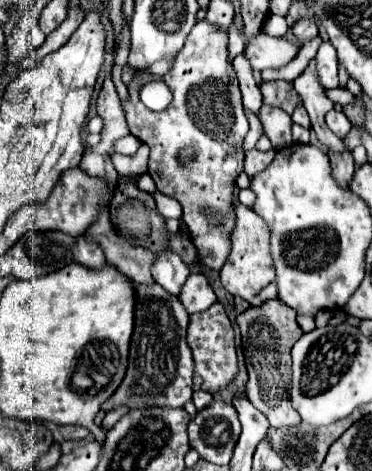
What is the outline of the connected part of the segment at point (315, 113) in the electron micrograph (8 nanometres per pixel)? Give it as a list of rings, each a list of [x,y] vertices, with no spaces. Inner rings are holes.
[[[310,61],[306,71],[298,79],[294,79],[294,89],[302,97],[302,103],[304,103],[306,111],[308,111],[308,115],[310,115],[312,129],[316,131],[318,141],[324,147],[328,147],[330,151],[344,151],[342,139],[332,135],[332,131],[328,131],[328,125],[324,121],[326,111],[330,111],[334,107],[334,103],[324,95],[324,89],[322,89],[322,85],[316,79],[314,61]]]

